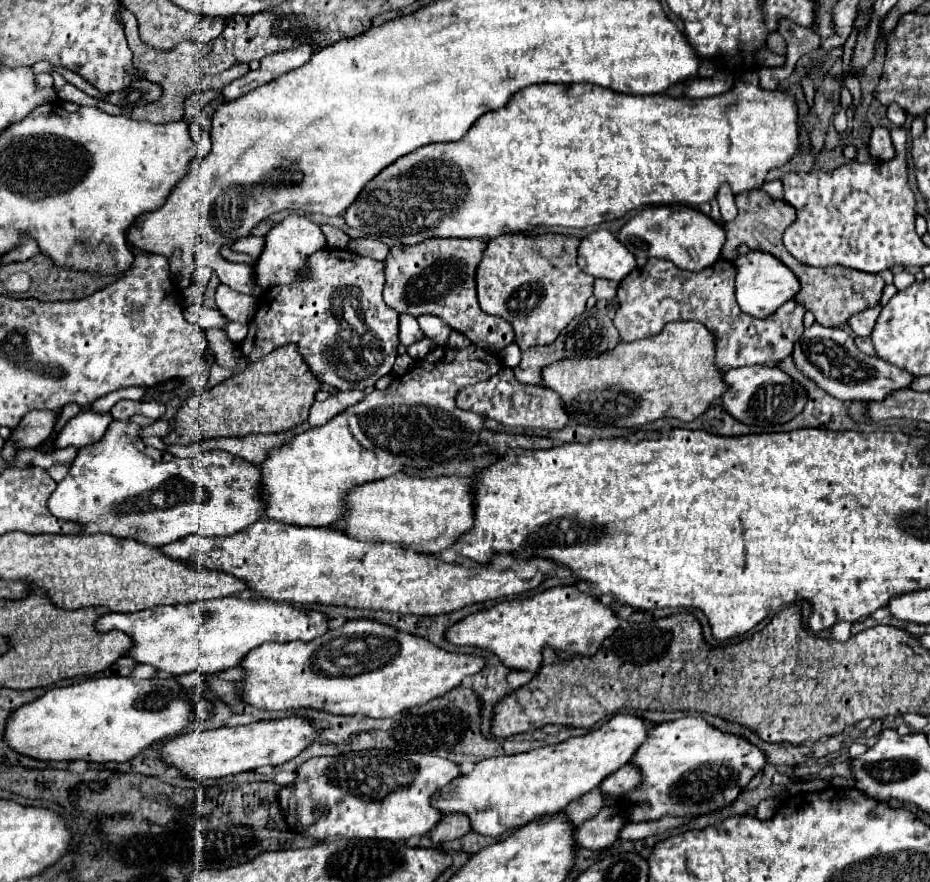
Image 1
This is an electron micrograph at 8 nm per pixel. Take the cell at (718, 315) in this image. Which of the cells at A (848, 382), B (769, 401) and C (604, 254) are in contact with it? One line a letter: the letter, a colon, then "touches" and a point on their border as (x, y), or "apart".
A: touches (797, 341)
B: touches (749, 365)
C: touches (626, 274)

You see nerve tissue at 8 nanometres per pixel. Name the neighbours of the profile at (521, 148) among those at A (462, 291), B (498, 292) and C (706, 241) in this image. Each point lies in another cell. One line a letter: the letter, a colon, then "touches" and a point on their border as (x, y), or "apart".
A: touches (444, 238)
B: touches (509, 232)
C: touches (668, 205)

